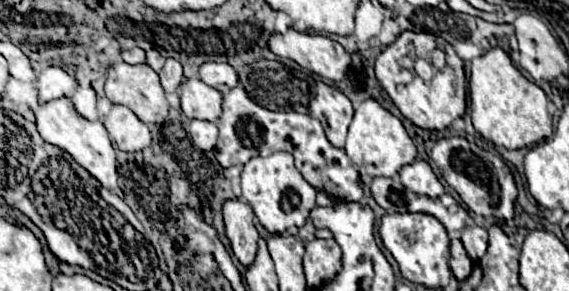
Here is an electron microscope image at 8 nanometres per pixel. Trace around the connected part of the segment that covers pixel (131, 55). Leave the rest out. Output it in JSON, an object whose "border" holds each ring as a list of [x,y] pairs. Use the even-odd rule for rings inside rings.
{"border":[[[134,47],[134,49],[128,49],[128,51],[122,51],[122,59],[126,61],[126,63],[146,63],[146,53],[144,53],[144,49],[140,49],[140,47]]]}

